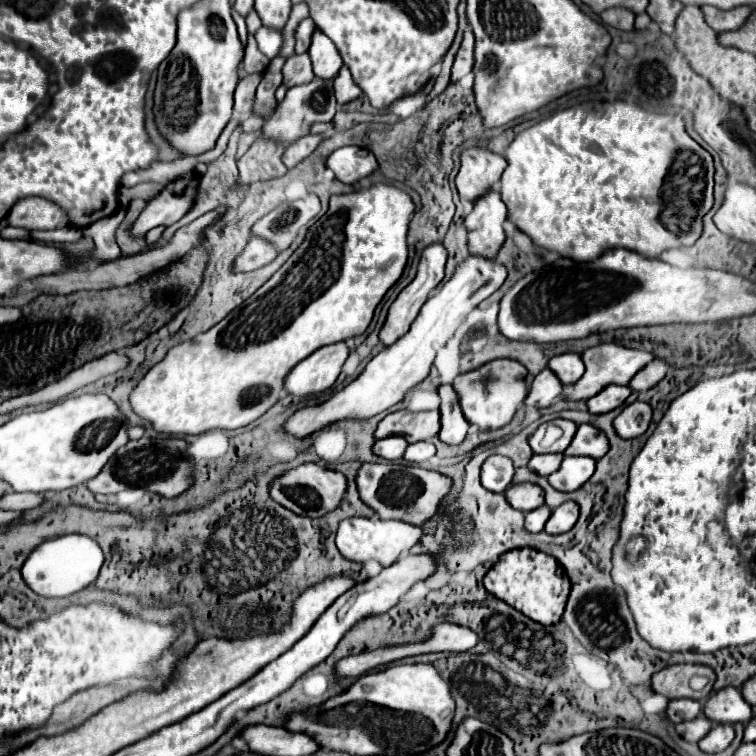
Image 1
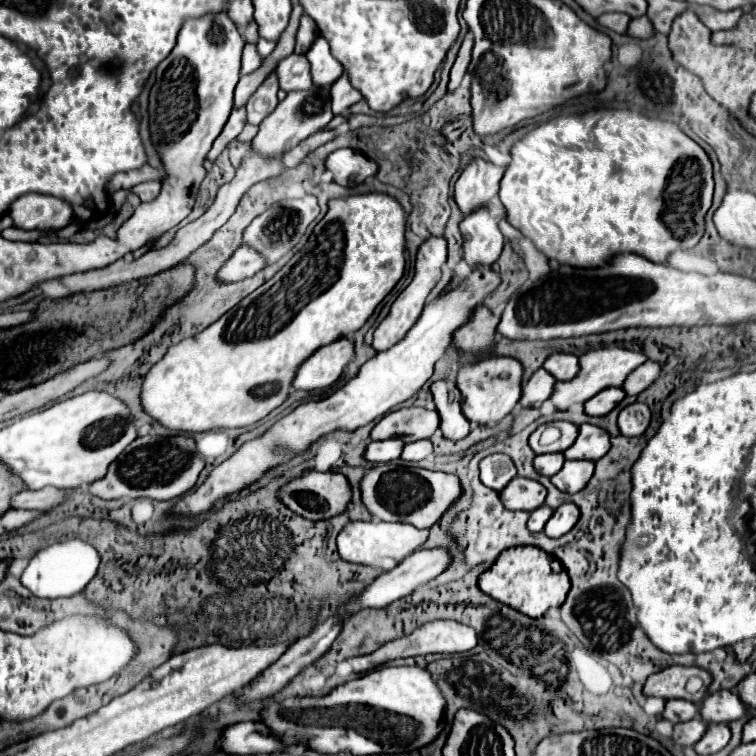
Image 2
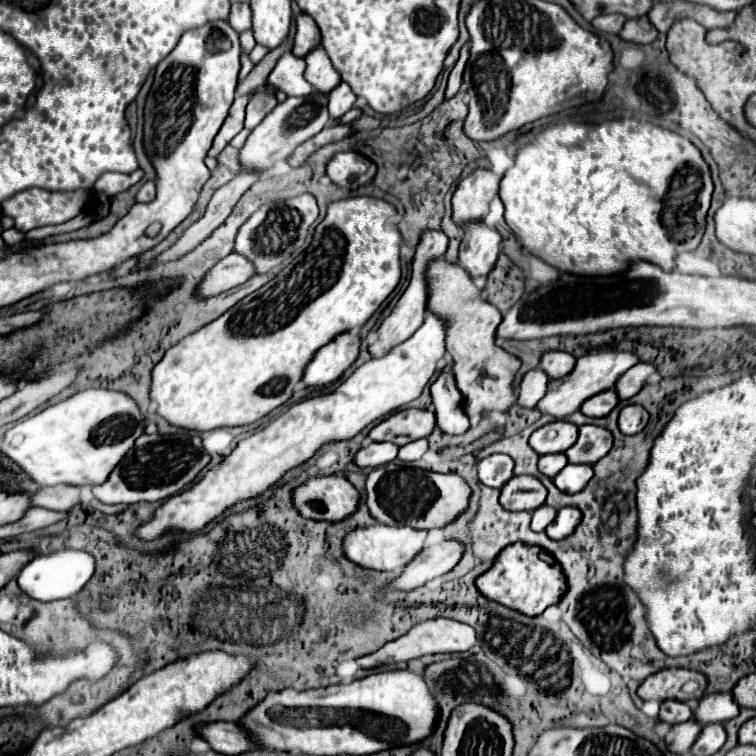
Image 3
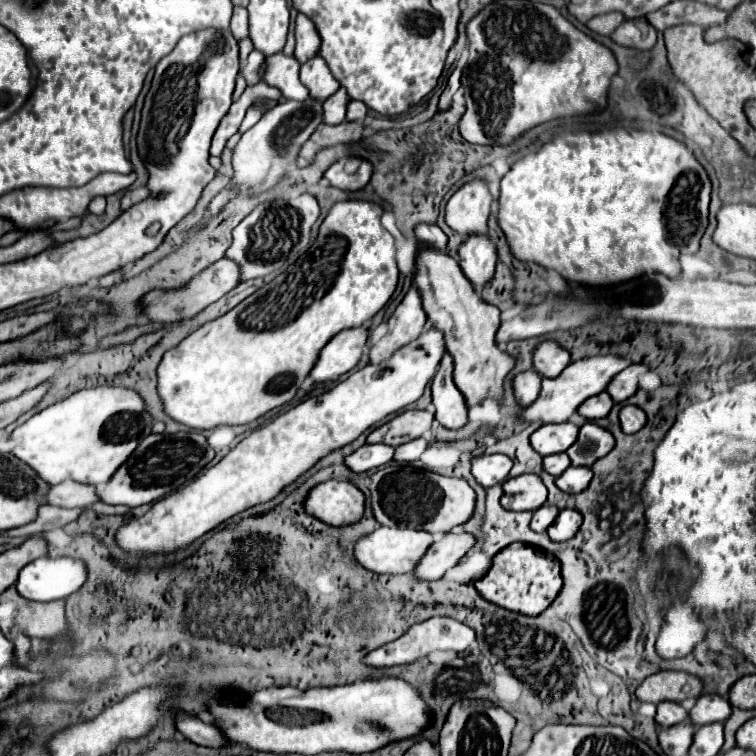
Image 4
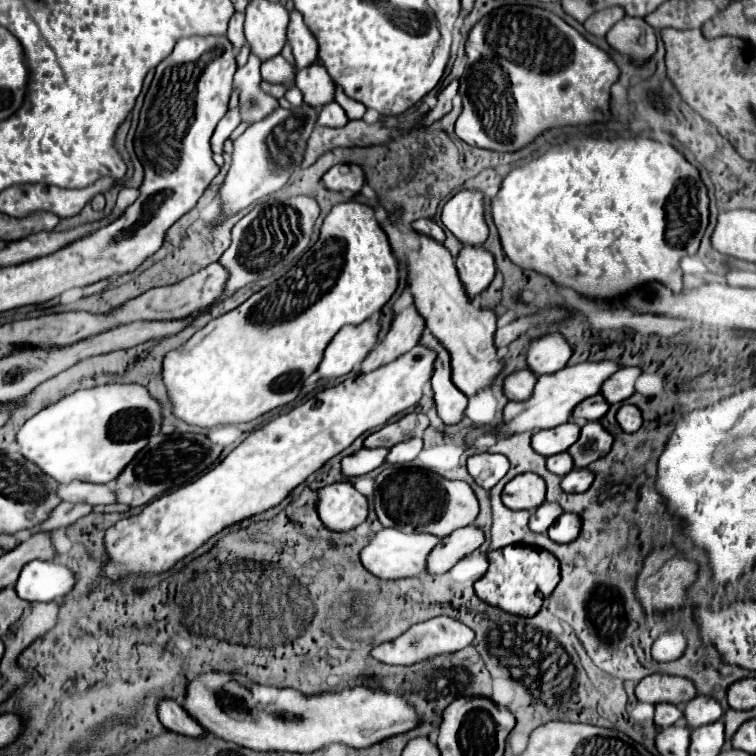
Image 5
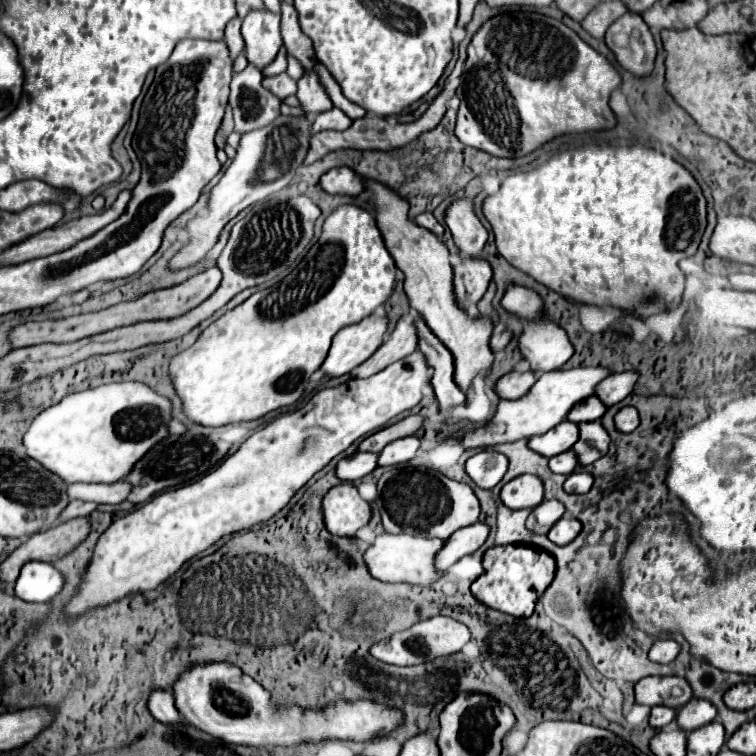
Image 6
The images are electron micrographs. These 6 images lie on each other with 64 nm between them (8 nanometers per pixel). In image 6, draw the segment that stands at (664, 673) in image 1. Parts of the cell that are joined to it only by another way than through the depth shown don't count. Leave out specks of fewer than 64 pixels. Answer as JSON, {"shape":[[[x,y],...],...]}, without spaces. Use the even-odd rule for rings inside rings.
{"shape":[[[648,676],[636,684],[636,704],[680,708],[692,698],[690,684],[680,676]]]}

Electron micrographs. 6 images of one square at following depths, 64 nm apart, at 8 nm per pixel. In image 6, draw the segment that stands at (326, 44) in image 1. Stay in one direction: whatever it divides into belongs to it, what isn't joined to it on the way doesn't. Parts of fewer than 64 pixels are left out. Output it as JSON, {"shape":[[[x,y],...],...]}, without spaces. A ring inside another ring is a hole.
{"shape":[[[306,72],[300,80],[298,80],[298,94],[296,94],[300,106],[304,112],[308,112],[310,116],[316,116],[320,112],[326,112],[332,108],[332,102],[328,98],[328,94],[324,92],[324,86],[320,84],[318,76],[314,72]]]}

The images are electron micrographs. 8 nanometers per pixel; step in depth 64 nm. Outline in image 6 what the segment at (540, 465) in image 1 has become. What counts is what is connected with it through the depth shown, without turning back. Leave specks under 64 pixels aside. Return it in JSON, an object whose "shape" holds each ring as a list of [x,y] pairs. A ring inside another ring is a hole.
{"shape":[[[572,450],[550,458],[550,470],[556,472],[556,474],[566,474],[568,476],[568,474],[574,472],[576,466],[578,466],[578,460],[576,460],[576,452],[572,452]]]}

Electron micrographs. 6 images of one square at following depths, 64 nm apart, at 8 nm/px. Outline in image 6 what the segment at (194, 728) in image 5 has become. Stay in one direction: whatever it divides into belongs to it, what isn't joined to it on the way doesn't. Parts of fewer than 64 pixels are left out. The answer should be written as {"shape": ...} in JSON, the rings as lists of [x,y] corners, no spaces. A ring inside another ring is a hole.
{"shape":[[[156,688],[156,692],[152,692],[152,696],[148,696],[148,710],[156,720],[160,720],[164,724],[178,724],[182,720],[174,706],[172,692],[164,692],[160,688]]]}

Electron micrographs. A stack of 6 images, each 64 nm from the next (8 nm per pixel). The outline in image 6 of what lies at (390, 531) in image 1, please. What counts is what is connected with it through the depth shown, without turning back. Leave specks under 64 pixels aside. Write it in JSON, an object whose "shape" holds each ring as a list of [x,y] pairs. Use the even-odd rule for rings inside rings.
{"shape":[[[386,532],[386,534],[378,536],[376,542],[368,548],[368,552],[364,554],[364,560],[366,560],[370,574],[376,580],[392,582],[392,584],[404,582],[410,586],[430,586],[442,576],[442,572],[434,566],[436,552],[440,552],[442,546],[444,546],[444,542],[438,538],[420,538],[420,536]]]}

